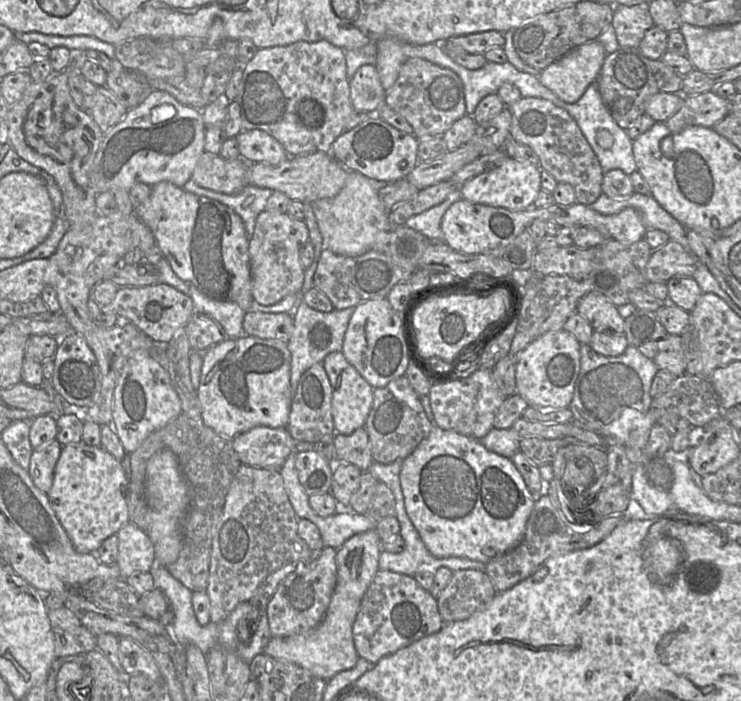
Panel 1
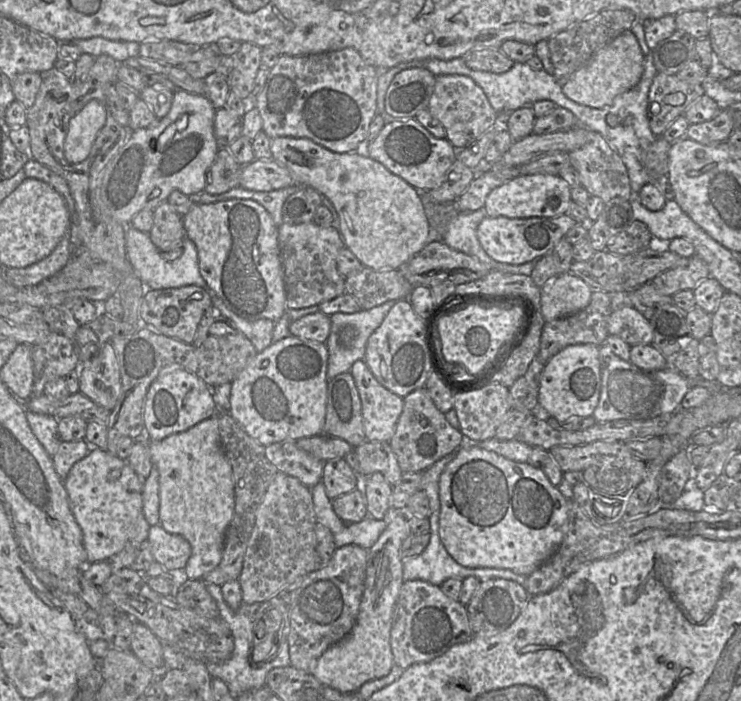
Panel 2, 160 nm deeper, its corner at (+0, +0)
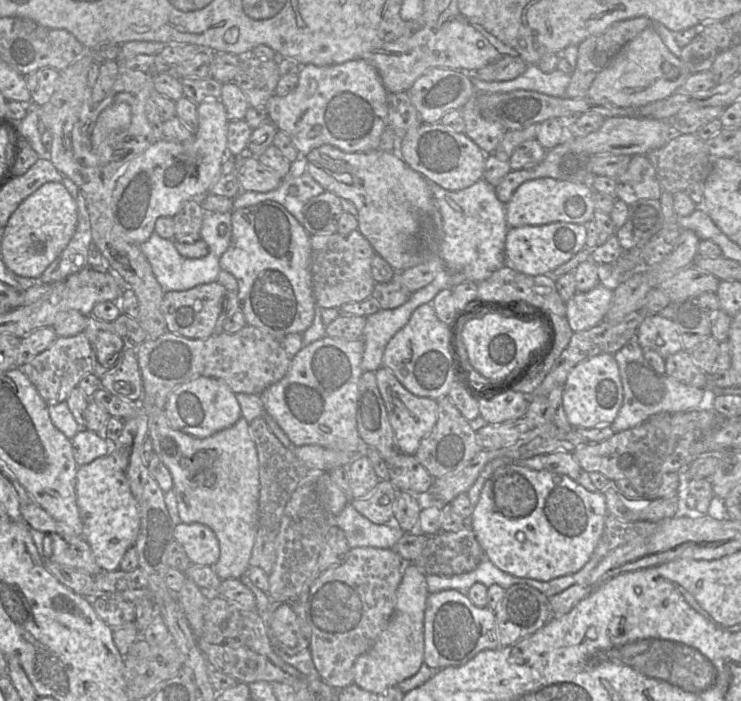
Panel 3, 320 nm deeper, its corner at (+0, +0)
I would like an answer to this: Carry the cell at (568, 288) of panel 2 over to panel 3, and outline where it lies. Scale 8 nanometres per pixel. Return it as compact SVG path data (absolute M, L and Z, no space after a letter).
M599 284L588 292L577 292L566 304L566 316L574 332L585 331L601 323L610 308L612 291Z

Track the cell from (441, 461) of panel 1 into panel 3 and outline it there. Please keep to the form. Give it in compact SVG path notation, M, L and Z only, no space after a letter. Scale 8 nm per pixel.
M520 464L498 467L484 482L467 526L474 531L485 556L500 570L516 577L549 581L574 574L590 560L609 515L601 492L592 493L561 474L533 470Z

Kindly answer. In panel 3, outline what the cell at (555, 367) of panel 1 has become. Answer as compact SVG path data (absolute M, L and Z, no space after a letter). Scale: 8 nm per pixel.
M600 354L577 364L562 386L562 404L573 427L595 428L611 425L623 404L623 387L614 356Z

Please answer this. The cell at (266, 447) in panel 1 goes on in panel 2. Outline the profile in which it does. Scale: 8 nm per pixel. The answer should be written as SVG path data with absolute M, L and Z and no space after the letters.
M296 442L267 445L265 455L279 472L297 478L307 487L311 488L322 480L323 462L300 449Z

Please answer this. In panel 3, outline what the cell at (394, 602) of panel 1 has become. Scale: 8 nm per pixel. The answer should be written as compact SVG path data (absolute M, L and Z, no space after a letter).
M456 590L430 593L424 613L424 664L439 670L461 666L484 650L503 647L499 641L495 615L488 607L478 607Z

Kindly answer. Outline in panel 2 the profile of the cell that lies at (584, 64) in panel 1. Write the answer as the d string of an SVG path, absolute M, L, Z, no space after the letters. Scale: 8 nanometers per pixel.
M627 30L599 48L589 61L561 86L562 91L578 104L602 108L612 103L616 96L631 90L639 83L644 71L644 59L637 38Z

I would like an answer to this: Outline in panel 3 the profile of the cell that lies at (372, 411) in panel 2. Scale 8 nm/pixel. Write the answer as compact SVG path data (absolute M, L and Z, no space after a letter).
M385 367L377 369L374 374L394 431L396 449L404 454L414 456L422 439L432 431L436 424L438 417L437 401L412 394Z

